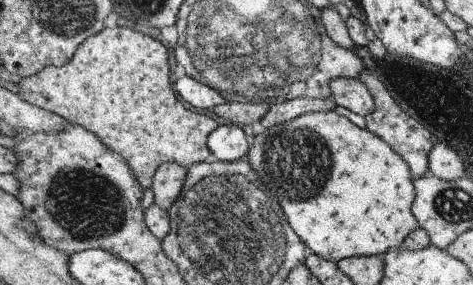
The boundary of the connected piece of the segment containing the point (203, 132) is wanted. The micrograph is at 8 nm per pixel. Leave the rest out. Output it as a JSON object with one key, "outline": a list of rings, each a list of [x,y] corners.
{"outline":[[[117,25],[102,29],[82,43],[70,61],[60,67],[46,66],[33,76],[24,78],[19,85],[18,95],[24,101],[97,134],[104,145],[128,162],[144,190],[151,187],[155,171],[163,163],[174,162],[189,168],[212,159],[207,139],[219,125],[209,116],[186,109],[176,95],[168,65],[167,45],[130,27]]]}

